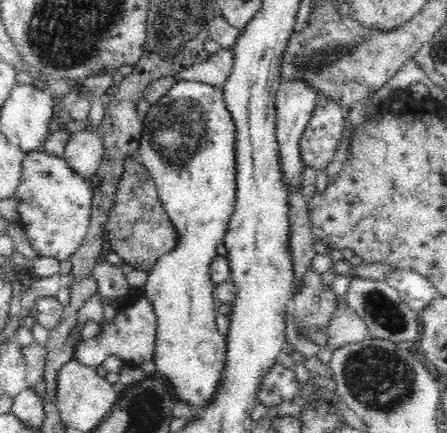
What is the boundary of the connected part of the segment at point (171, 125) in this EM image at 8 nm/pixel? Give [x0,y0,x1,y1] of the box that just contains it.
[136,80,239,410]

